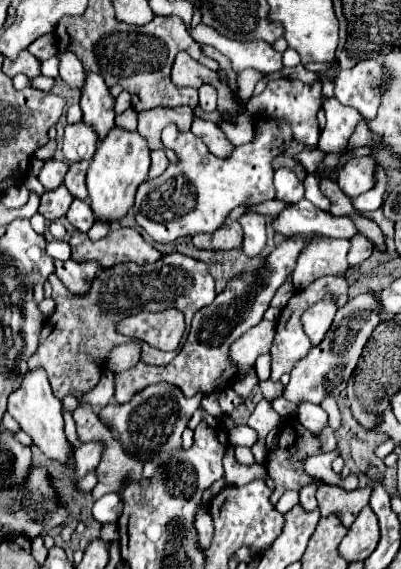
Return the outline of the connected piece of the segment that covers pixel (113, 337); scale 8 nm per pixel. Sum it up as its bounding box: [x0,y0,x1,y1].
[28,253,216,401]

